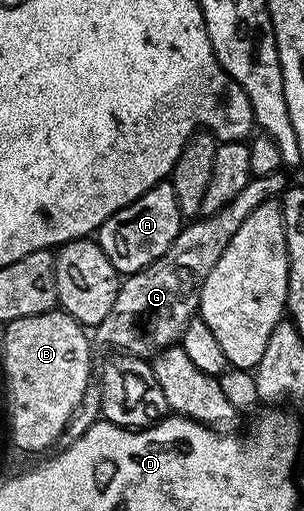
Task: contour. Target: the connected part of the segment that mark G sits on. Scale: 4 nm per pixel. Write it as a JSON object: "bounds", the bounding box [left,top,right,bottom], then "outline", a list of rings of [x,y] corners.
{"bounds":[95,170,288,357],"outline":[[[278,170],[269,175],[255,176],[250,186],[242,189],[242,193],[238,193],[238,197],[218,213],[185,222],[174,245],[170,245],[158,261],[121,282],[110,313],[106,313],[100,326],[95,328],[95,338],[117,347],[117,352],[137,357],[155,357],[161,351],[177,346],[183,340],[184,330],[190,321],[197,318],[202,285],[206,285],[210,269],[218,265],[218,257],[226,253],[226,245],[230,245],[242,221],[246,221],[258,205],[285,194],[283,191],[288,187],[288,179],[284,174],[283,170]]]}

